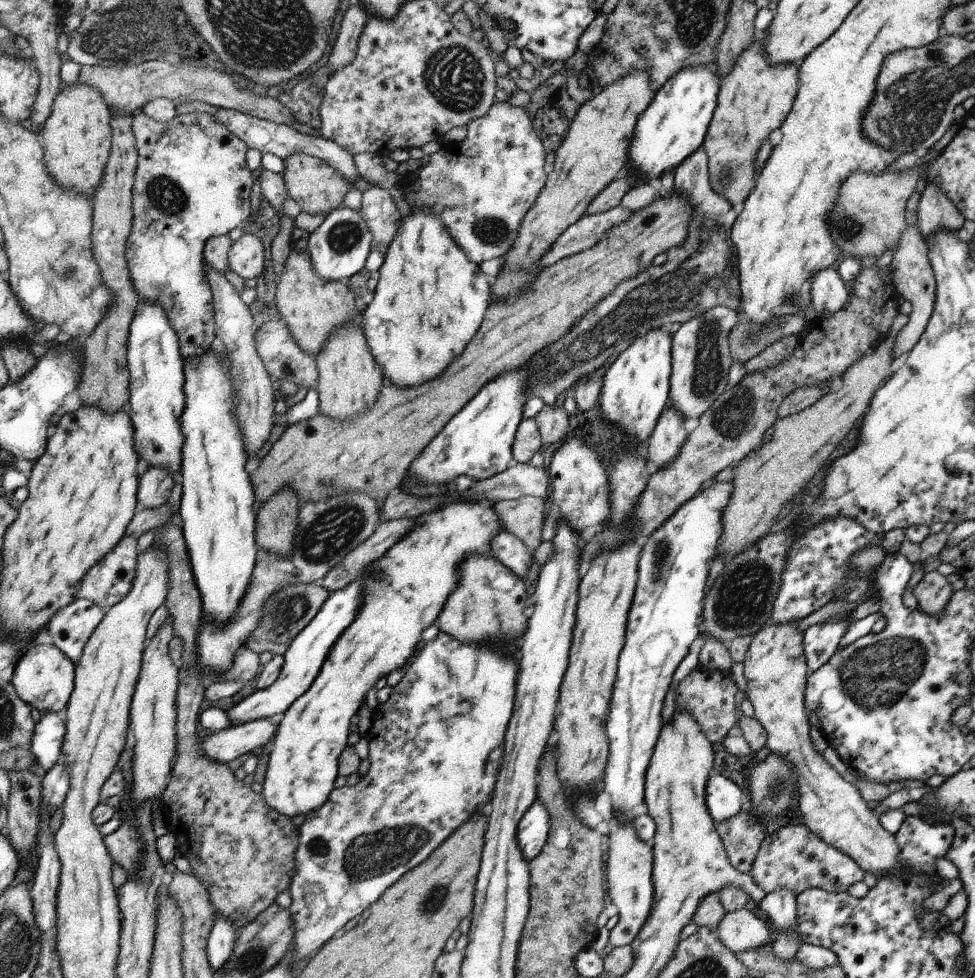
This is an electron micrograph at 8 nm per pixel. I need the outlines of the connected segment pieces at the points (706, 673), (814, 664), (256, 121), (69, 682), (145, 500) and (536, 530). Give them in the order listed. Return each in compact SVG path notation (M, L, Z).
M699 665L676 686L675 710L690 712L708 740L714 746L720 745L730 729L737 724L739 713L735 704L736 692L738 687L730 677L730 670L709 670Z
M842 620L842 622L817 623L803 632L804 654L806 666L810 673L816 672L824 666L840 646L842 636L850 628L853 620Z
M219 107L218 110L210 114L216 122L220 122L226 126L226 128L231 129L240 140L243 140L248 144L248 148L255 148L260 150L262 153L272 152L286 160L288 156L292 154L307 154L308 156L313 156L323 160L326 164L329 164L336 170L340 172L350 185L353 186L358 178L358 169L354 163L354 157L347 150L344 150L339 144L324 138L322 135L306 135L298 132L296 129L290 125L276 124L275 122L268 121L266 119L260 119L258 117L250 116L238 110L228 109Z
M38 644L26 648L15 663L12 684L18 696L38 710L41 716L48 712L64 712L75 690L75 662L53 644Z
M145 468L140 479L140 503L148 510L156 510L167 504L174 488L174 479L168 470Z
M524 495L517 499L503 500L494 505L494 512L498 514L502 526L508 532L518 537L527 548L535 550L542 544L542 528L545 512L549 506L544 504L545 498Z

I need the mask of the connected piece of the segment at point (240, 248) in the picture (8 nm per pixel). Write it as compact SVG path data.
M248 231L244 235L232 243L228 253L229 268L236 272L238 276L245 280L248 278L259 278L264 272L265 258L264 258L264 234L255 235Z

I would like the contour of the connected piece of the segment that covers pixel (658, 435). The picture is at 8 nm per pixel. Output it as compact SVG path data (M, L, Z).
M668 405L660 414L658 424L654 428L650 440L647 440L648 462L654 462L658 470L666 468L682 450L688 433L684 427L685 418L674 408Z

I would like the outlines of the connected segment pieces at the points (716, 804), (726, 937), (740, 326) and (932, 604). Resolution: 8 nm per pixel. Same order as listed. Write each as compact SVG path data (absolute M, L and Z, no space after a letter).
M722 774L709 777L705 792L706 808L715 823L730 820L747 805L738 785Z
M746 908L738 912L727 912L720 920L716 933L724 946L734 954L760 949L766 945L770 947L775 941L766 925L766 919Z
M741 312L734 328L730 330L731 360L745 364L774 342L802 332L804 324L804 318L799 316L780 316L770 320L770 324L756 324L750 322L748 316Z
M937 570L924 575L912 590L917 599L917 606L930 616L938 616L944 612L946 604L952 598L952 592L952 586L946 577Z

